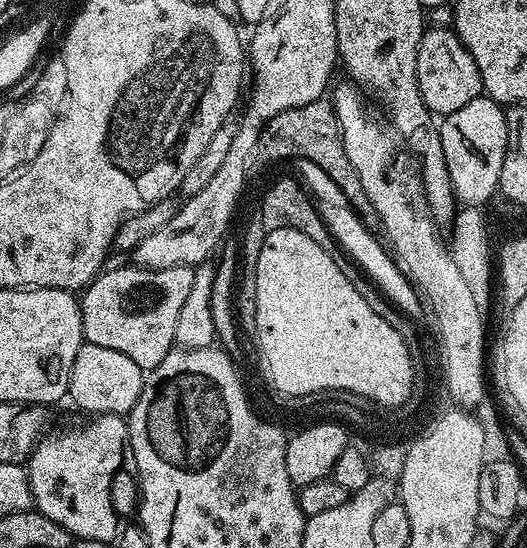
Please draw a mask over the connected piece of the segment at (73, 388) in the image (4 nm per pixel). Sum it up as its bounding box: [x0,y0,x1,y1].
[68,342,144,417]

